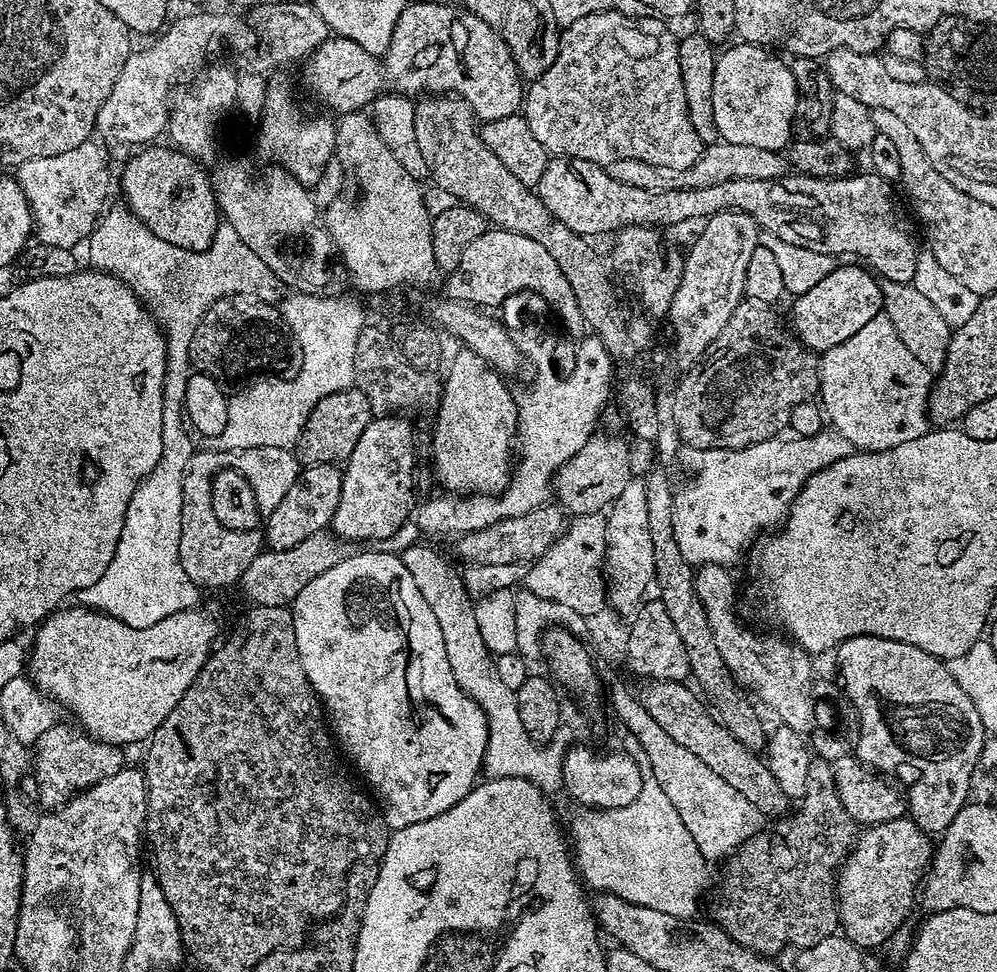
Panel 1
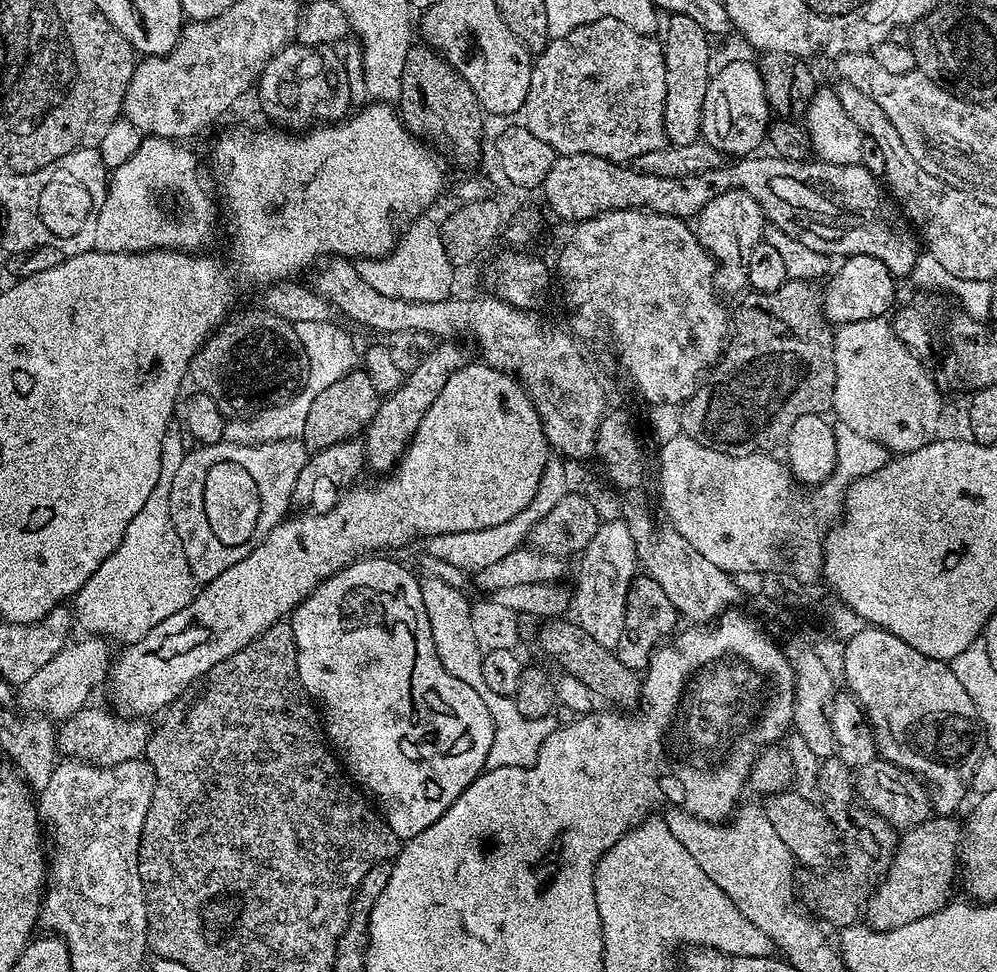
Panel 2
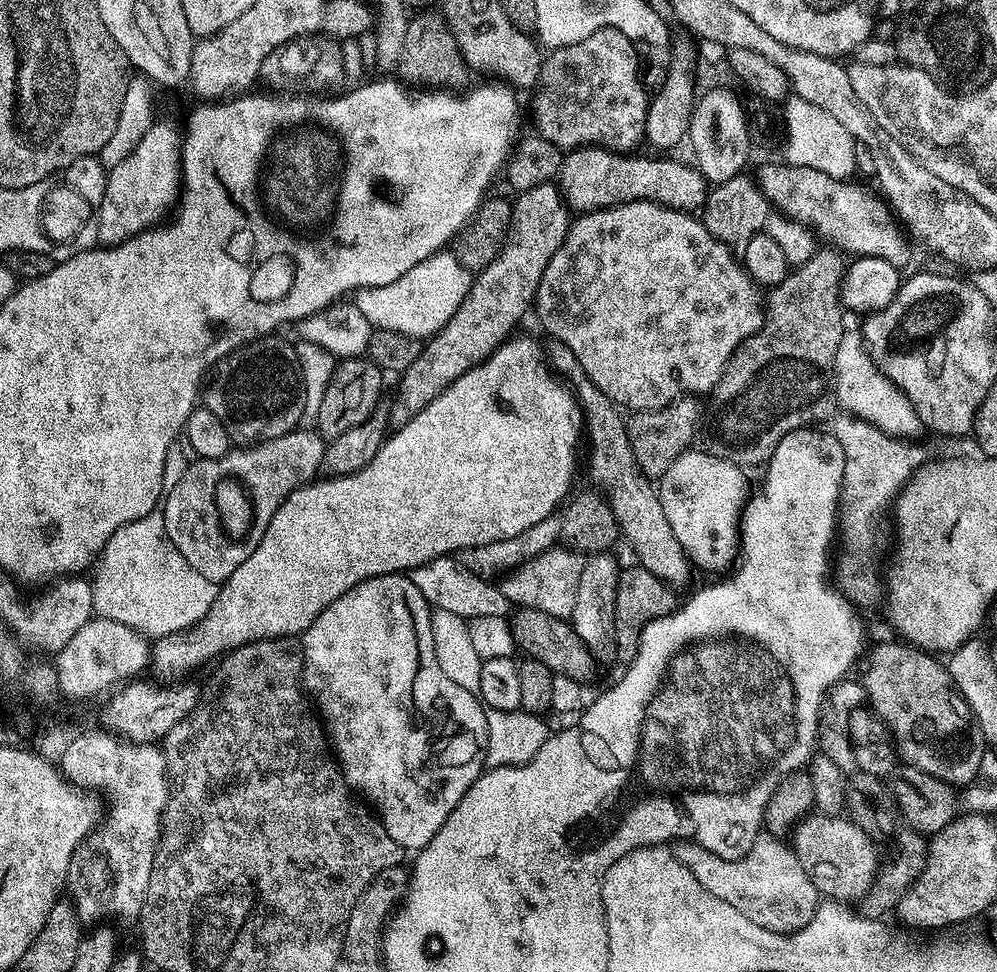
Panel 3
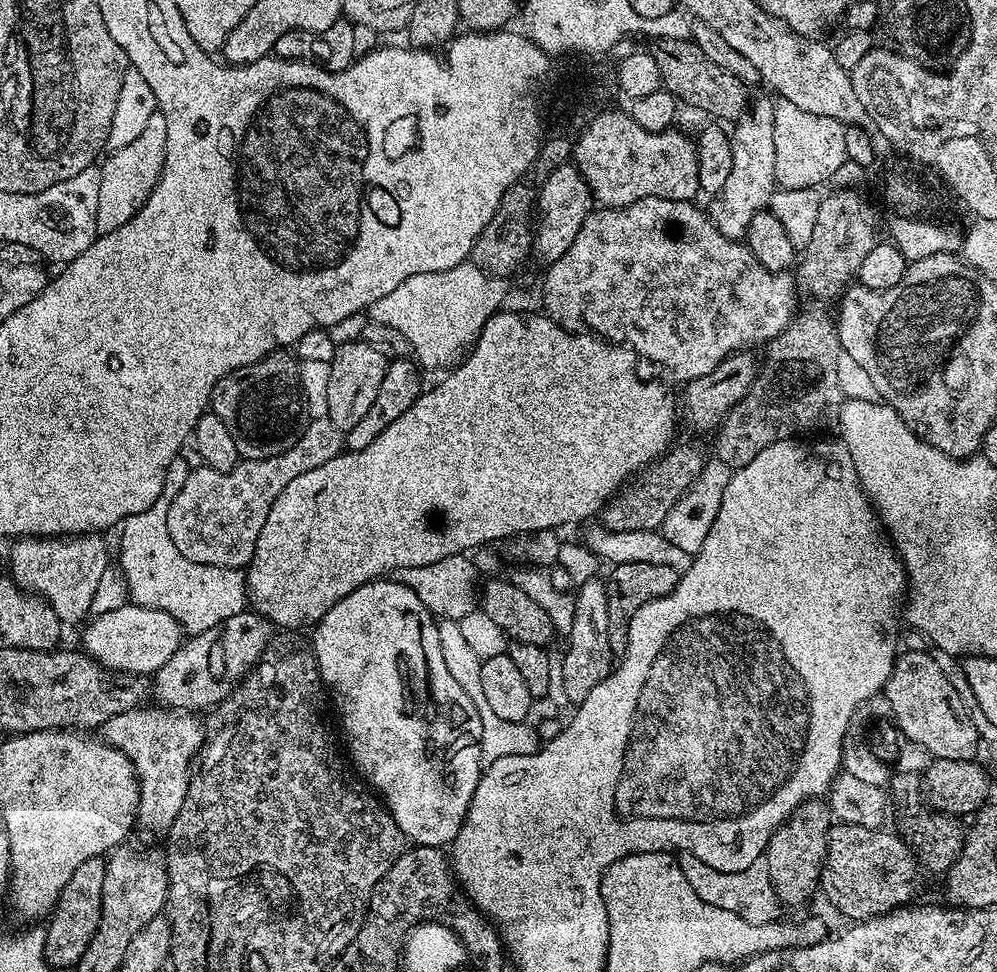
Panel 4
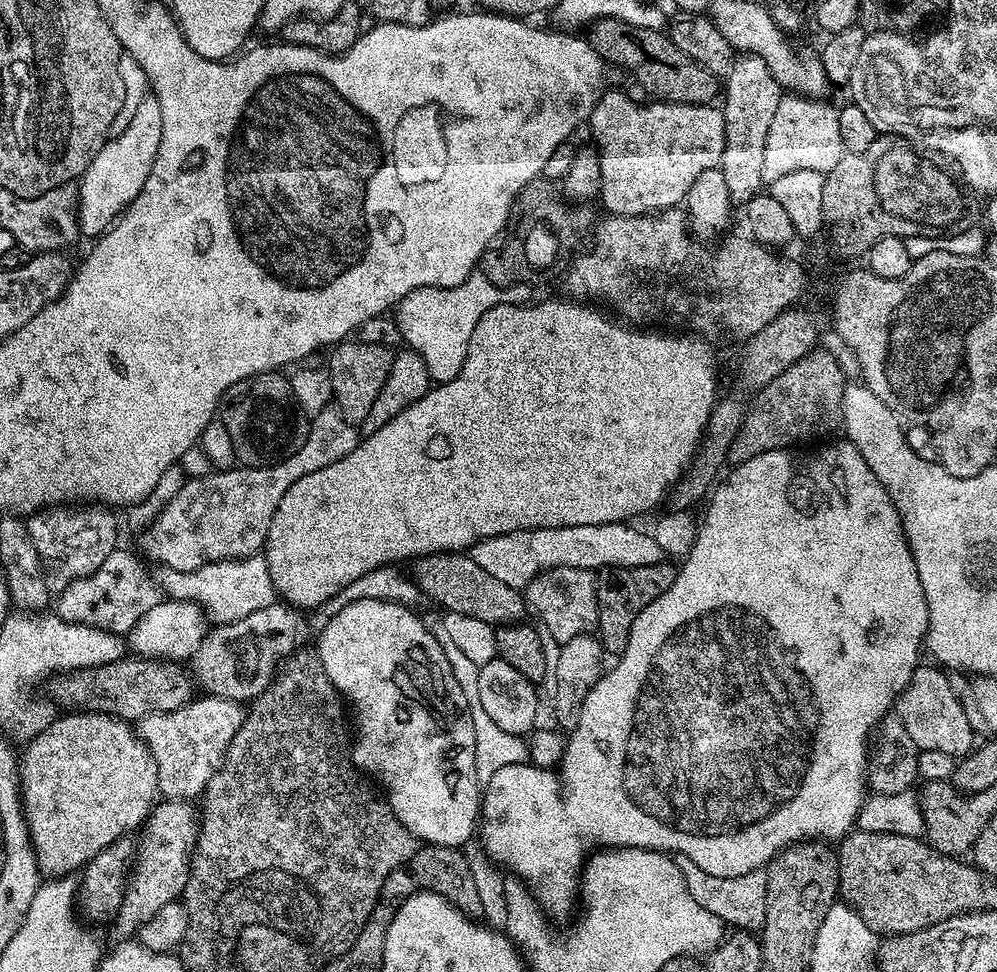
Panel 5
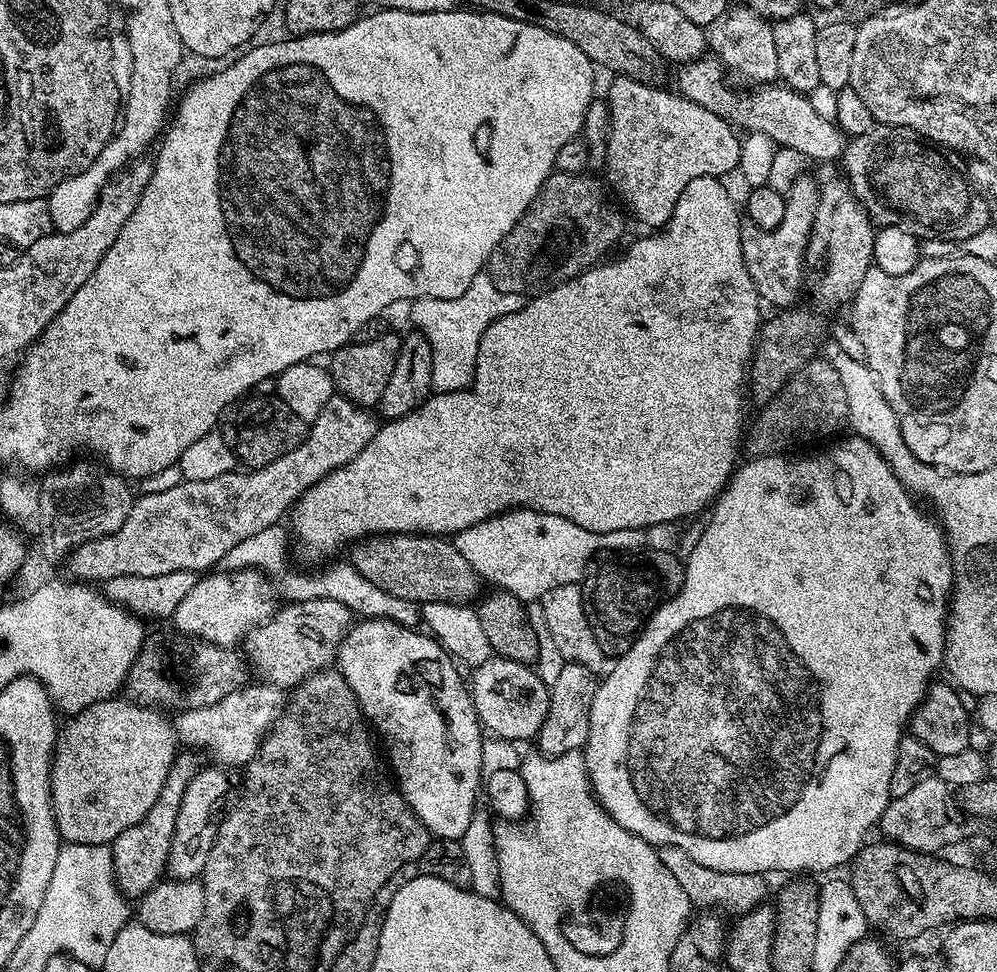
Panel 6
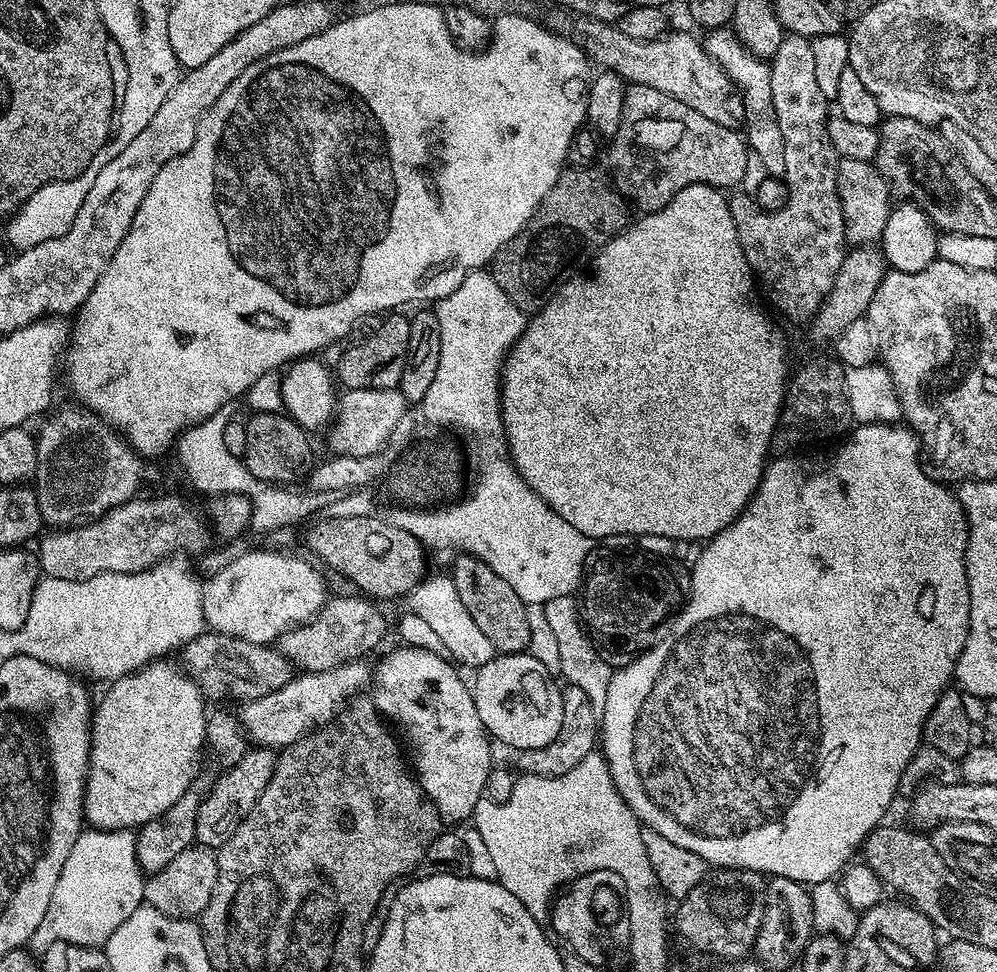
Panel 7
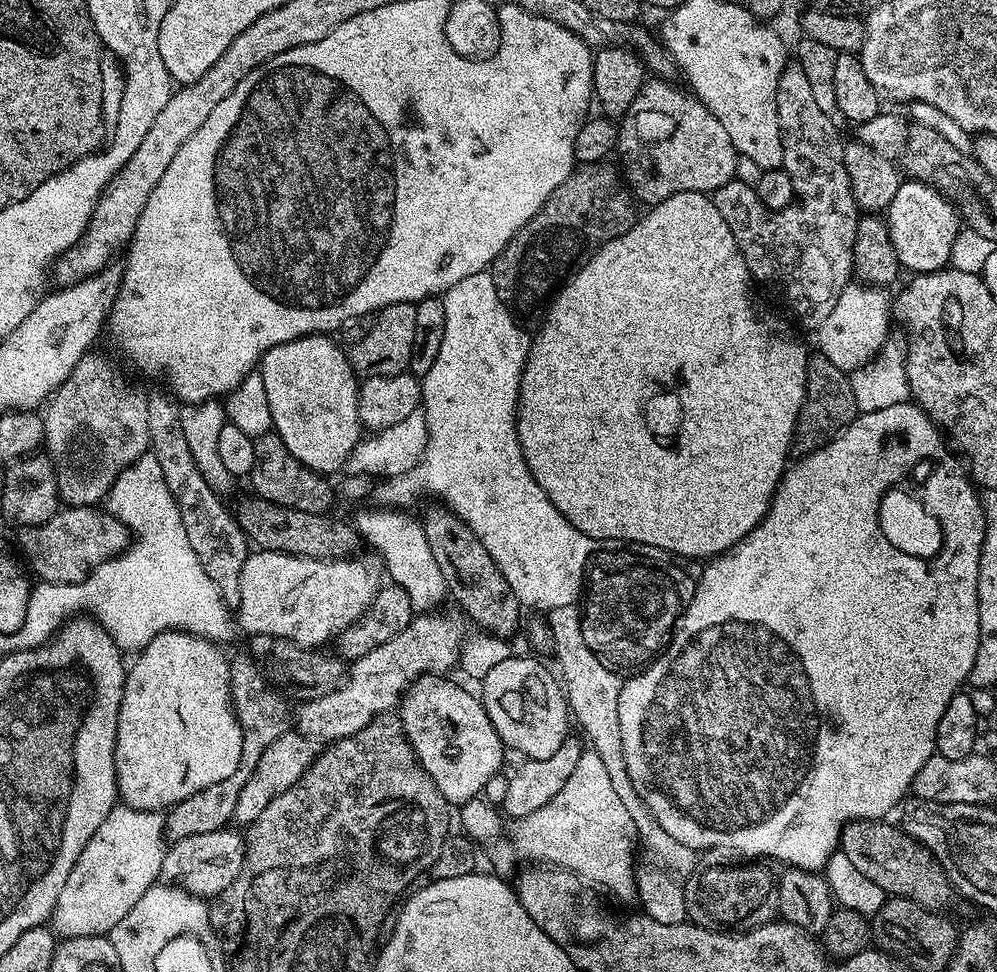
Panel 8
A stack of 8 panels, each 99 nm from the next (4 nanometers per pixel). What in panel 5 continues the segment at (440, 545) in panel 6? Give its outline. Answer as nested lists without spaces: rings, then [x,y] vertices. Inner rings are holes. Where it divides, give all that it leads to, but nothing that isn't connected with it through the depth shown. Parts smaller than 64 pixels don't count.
[[[439,552],[422,556],[413,561],[412,568],[414,580],[422,594],[427,599],[432,598],[445,611],[472,616],[493,626],[517,623],[528,612],[525,595],[519,589],[499,581],[494,574],[487,573],[469,553]]]

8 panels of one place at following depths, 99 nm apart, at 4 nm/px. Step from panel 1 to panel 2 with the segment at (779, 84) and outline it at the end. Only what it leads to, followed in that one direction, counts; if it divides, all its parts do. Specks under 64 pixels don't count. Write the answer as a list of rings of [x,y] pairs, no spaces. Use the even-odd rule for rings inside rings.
[[[732,60],[729,64],[718,67],[711,73],[709,86],[706,87],[705,102],[702,103],[700,135],[704,143],[714,146],[725,157],[743,158],[755,153],[759,144],[765,143],[770,123],[770,105],[768,103],[768,89],[766,77],[762,75],[759,67],[748,60]]]

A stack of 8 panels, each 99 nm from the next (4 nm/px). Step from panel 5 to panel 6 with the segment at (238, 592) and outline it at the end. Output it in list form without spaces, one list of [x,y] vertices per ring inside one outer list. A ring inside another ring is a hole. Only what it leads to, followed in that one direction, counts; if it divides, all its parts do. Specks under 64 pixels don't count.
[[[283,523],[271,524],[266,530],[246,538],[246,542],[238,542],[234,550],[224,561],[223,567],[228,570],[255,568],[259,570],[278,589],[281,601],[297,604],[310,602],[318,598],[330,598],[346,605],[357,617],[369,620],[392,620],[403,628],[419,629],[422,624],[421,609],[414,601],[398,598],[380,590],[373,582],[367,581],[350,562],[320,566],[317,572],[299,572],[292,565],[293,553],[290,551],[290,532]]]

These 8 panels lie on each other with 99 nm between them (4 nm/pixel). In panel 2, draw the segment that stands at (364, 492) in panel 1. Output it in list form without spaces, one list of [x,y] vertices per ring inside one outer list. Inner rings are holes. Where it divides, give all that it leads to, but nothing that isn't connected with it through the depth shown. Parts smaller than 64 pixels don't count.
[[[440,342],[414,366],[414,370],[407,373],[398,390],[387,393],[381,399],[374,418],[368,423],[363,433],[364,455],[369,469],[373,468],[376,474],[387,474],[400,463],[408,444],[414,438],[426,410],[434,406],[438,394],[442,394],[442,386],[450,382],[450,374],[454,374],[466,363],[464,352],[456,342]]]

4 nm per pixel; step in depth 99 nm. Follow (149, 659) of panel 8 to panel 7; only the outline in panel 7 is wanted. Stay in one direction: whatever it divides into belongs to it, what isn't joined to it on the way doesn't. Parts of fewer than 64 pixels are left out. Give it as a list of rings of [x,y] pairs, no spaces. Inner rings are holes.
[[[161,658],[153,660],[145,668],[139,668],[136,672],[131,672],[129,676],[123,676],[111,681],[104,692],[104,697],[98,700],[92,713],[92,745],[90,746],[90,758],[88,759],[88,778],[84,782],[84,806],[82,816],[93,829],[104,829],[106,831],[118,831],[120,829],[139,830],[143,824],[158,818],[182,794],[186,794],[193,787],[196,780],[196,763],[200,760],[200,751],[205,751],[208,716],[204,712],[206,697],[200,691],[200,687],[192,680],[192,677],[184,671],[179,663],[171,664],[171,659]]]

